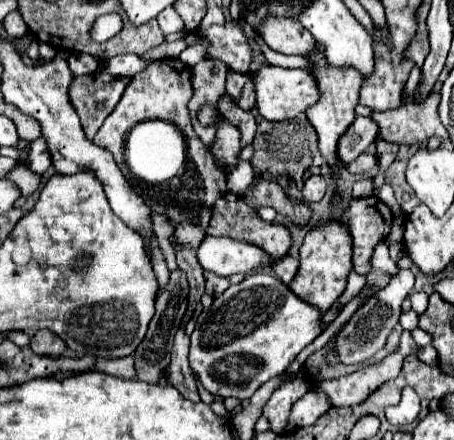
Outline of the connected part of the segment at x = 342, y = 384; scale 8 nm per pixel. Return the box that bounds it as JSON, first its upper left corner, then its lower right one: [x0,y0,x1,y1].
[318,331,418,407]

